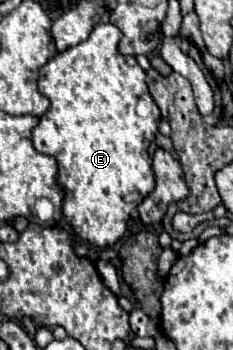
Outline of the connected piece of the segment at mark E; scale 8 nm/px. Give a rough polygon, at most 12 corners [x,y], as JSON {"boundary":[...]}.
{"boundary":[[116,25],[40,69],[64,221],[114,245],[154,189],[160,109]]}

